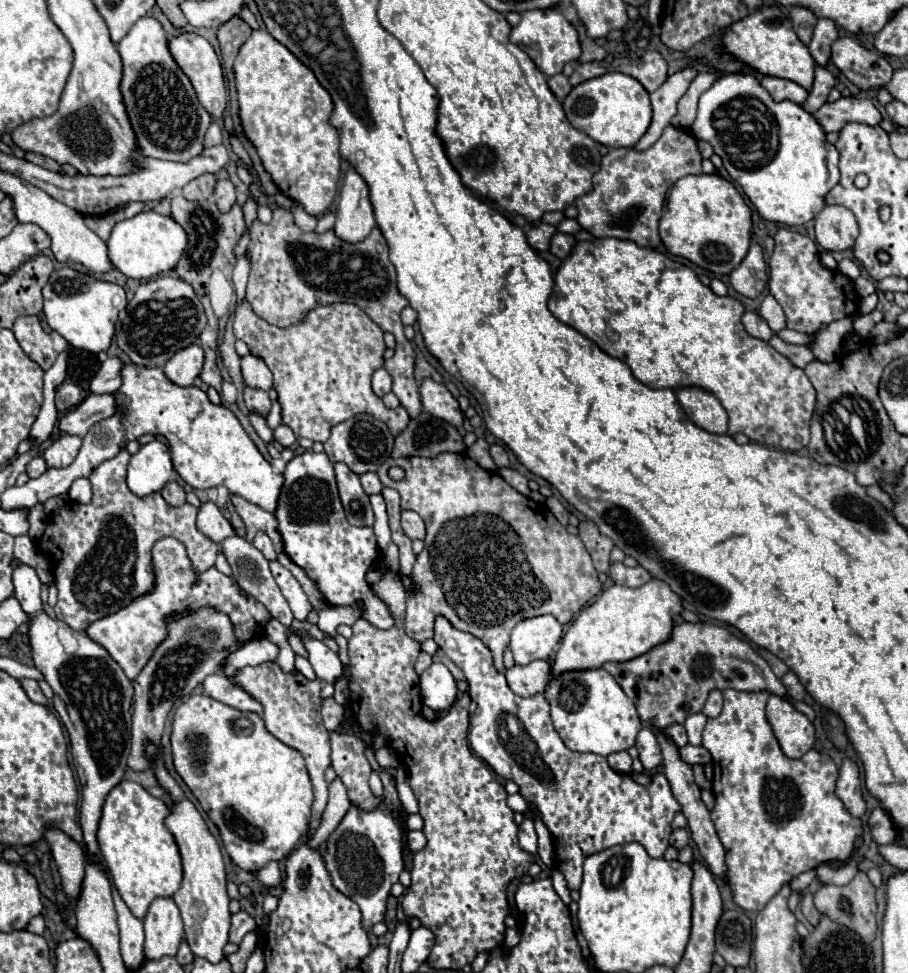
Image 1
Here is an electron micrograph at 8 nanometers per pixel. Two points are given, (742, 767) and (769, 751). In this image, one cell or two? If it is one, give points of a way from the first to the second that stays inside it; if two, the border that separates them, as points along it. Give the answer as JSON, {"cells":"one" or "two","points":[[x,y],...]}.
{"cells":"one","points":[[756,763]]}

